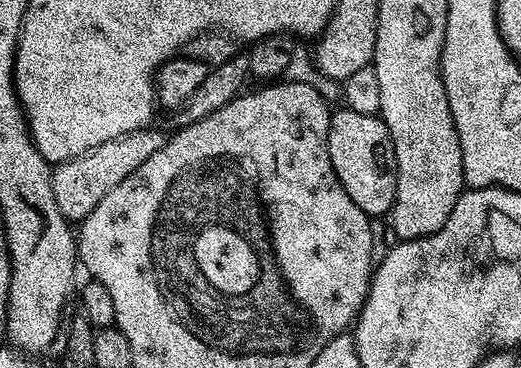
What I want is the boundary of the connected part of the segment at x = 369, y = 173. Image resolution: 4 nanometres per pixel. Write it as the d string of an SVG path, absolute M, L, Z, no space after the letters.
M336 110L329 121L329 161L333 161L333 173L337 173L341 185L345 185L345 193L353 197L357 209L361 209L369 217L386 216L390 212L397 197L397 161L391 134L379 115Z

